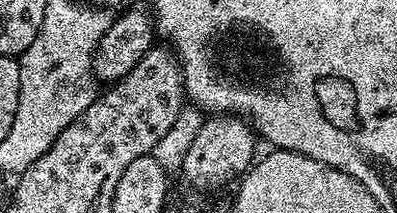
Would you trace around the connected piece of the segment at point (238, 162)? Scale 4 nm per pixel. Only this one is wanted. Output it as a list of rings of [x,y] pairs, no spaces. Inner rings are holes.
[[[213,113],[204,120],[202,128],[196,134],[187,157],[183,159],[180,174],[197,191],[217,191],[225,187],[233,178],[244,176],[253,166],[255,154],[253,150],[259,144],[258,136],[252,126],[239,115]]]

